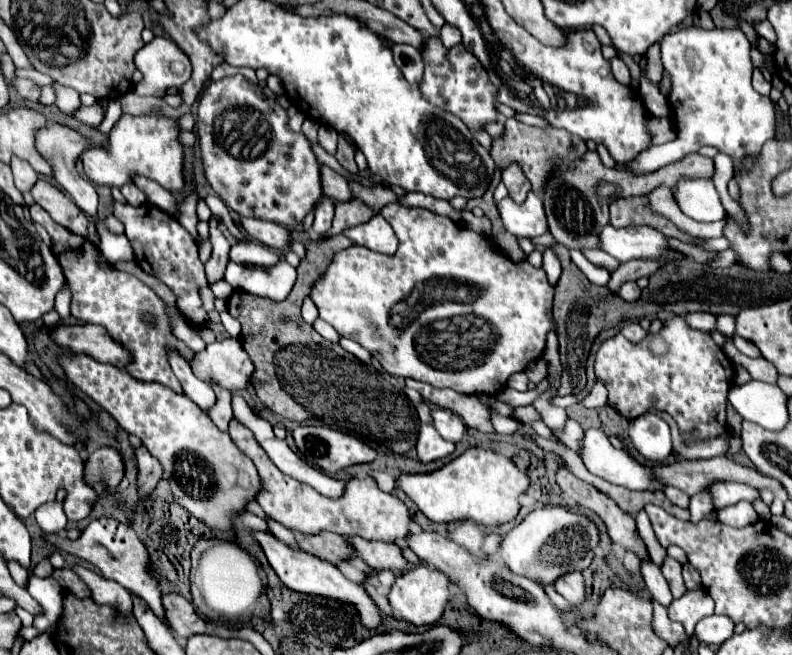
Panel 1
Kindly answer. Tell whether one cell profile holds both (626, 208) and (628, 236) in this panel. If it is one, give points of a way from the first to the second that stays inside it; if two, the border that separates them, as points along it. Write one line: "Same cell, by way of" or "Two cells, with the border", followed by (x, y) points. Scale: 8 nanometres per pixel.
Two cells, with the border (609, 224), (612, 224), (617, 228), (629, 227), (632, 225), (646, 226), (660, 231), (660, 233), (663, 233), (667, 238)

